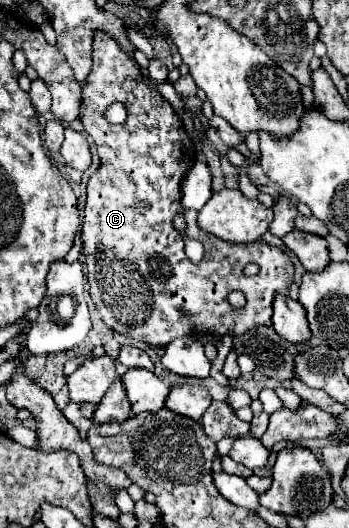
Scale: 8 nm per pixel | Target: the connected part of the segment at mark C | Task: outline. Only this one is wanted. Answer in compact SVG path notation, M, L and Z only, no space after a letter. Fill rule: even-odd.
M98 32L98 36L94 38L94 66L90 70L90 76L86 78L86 86L82 86L82 108L80 108L80 120L86 128L86 132L92 136L96 148L98 148L98 156L100 156L100 168L98 172L88 180L88 202L86 202L86 208L84 208L84 256L86 256L86 276L88 276L88 284L90 284L90 296L94 300L94 306L100 314L100 318L104 320L104 324L108 324L114 332L118 334L124 334L124 336L132 336L134 340L140 340L140 342L146 342L150 346L168 346L174 338L180 338L180 336L188 336L188 334L196 334L196 332L206 332L206 334L216 334L216 336L226 336L226 334L232 334L232 336L240 336L256 326L270 326L272 324L272 302L274 302L274 296L276 294L288 294L288 288L292 284L292 278L294 278L294 264L292 260L288 258L288 254L284 254L280 248L274 248L266 242L254 242L254 244L222 244L222 240L214 240L214 236L206 236L198 226L196 226L196 216L198 212L196 210L184 210L184 216L186 216L186 226L188 226L188 236L202 242L204 246L204 258L194 264L192 260L188 260L188 256L184 254L182 250L182 236L172 228L172 218L176 216L176 212L180 210L180 184L182 184L182 176L188 172L188 168L192 168L194 164L194 158L196 158L196 150L194 150L194 142L192 138L188 136L188 132L184 130L184 124L180 122L180 118L176 116L174 108L168 104L168 100L164 100L160 96L160 92L154 92L148 88L146 80L142 78L142 72L138 68L138 64L134 60L130 60L122 50L118 50L118 44L114 44L114 40L110 40L104 32ZM114 102L122 102L126 106L126 112L128 112L128 120L120 126L112 126L104 120L102 112L114 104ZM246 264L258 264L258 274L256 276L246 276L244 274L244 266ZM232 290L242 290L246 294L246 306L242 310L236 310L230 306L228 302L228 294Z

